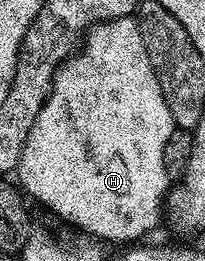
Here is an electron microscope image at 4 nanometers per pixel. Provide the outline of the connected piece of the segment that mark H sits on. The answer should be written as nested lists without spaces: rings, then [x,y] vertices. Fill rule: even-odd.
[[[128,16],[98,22],[55,73],[51,94],[41,112],[37,112],[37,120],[33,120],[33,128],[29,128],[25,148],[19,157],[18,185],[28,199],[36,198],[57,217],[84,230],[87,233],[84,235],[104,243],[134,243],[142,239],[139,238],[142,234],[149,233],[159,218],[161,222],[169,193],[169,179],[163,163],[165,140],[169,140],[176,128],[169,104],[165,104],[165,96],[161,96],[161,84],[157,72],[153,72],[149,52],[145,52],[138,21]]]

